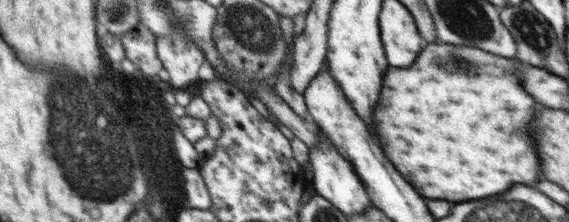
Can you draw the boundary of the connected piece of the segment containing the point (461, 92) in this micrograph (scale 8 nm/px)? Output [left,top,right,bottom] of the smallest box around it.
[374,42,538,202]

